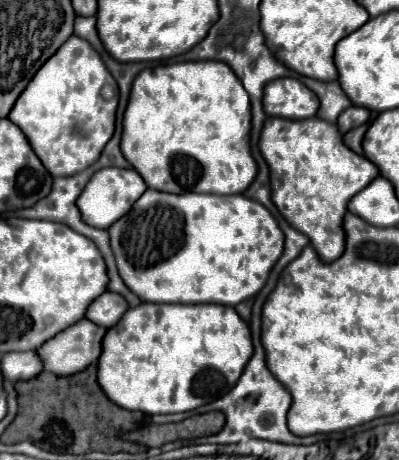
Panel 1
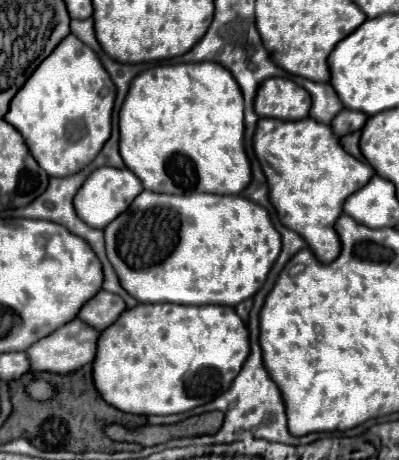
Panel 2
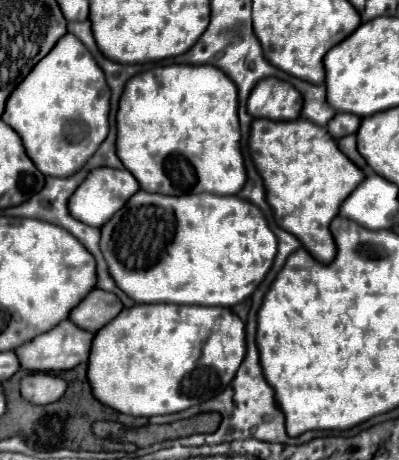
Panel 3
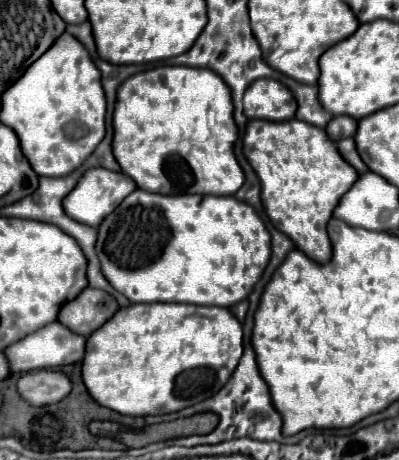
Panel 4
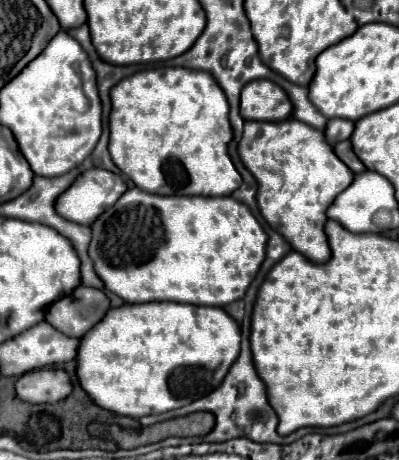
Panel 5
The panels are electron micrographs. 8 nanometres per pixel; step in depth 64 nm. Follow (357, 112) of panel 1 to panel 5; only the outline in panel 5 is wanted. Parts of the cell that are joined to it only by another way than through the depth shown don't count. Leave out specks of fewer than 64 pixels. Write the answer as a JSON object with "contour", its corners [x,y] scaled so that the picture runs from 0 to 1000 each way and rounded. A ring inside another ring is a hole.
{"contour":[[[832,257],[822,261],[822,274],[812,283],[822,313],[847,313],[852,304],[872,304],[887,287],[887,265],[862,257]]]}

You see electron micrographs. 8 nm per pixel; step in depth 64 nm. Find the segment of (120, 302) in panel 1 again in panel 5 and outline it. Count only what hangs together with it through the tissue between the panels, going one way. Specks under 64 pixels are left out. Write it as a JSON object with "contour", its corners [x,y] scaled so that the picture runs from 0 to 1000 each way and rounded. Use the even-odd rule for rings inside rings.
{"contour":[[[195,622],[175,643],[140,652],[115,700],[180,735],[206,735],[236,704],[266,687],[276,674],[276,652],[256,630]]]}

